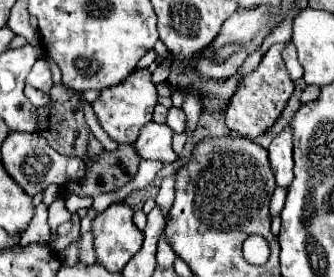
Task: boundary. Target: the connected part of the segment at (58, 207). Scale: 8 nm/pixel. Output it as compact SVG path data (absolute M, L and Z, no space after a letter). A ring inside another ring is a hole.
M62 198L55 200L48 209L48 224L51 229L51 237L54 239L58 233L56 232L60 223L64 223L71 219L71 214L65 208L65 202Z

